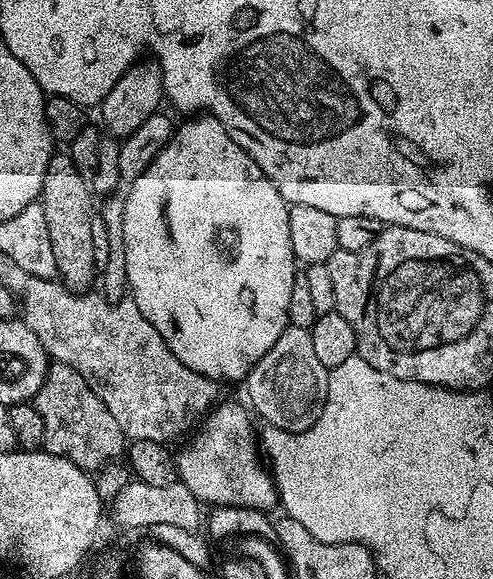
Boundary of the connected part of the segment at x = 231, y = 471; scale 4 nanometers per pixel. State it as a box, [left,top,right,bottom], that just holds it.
[176,404,279,510]

